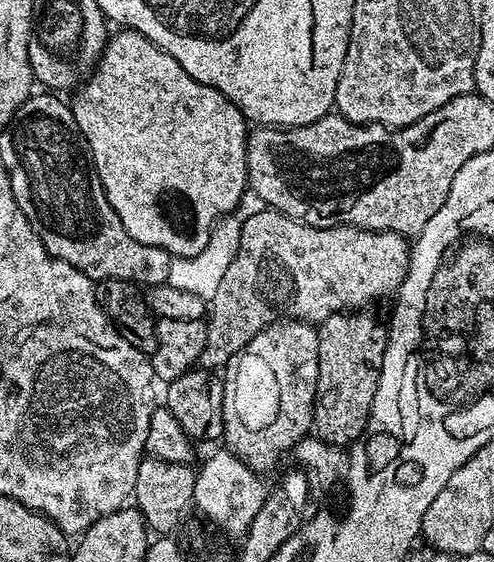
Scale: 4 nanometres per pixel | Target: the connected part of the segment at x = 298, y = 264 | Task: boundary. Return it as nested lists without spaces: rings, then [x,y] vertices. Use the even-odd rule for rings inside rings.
[[[272,210],[251,214],[251,218],[247,218],[247,222],[243,222],[239,250],[235,254],[231,266],[227,266],[227,274],[223,274],[223,282],[219,282],[219,290],[215,290],[211,307],[207,312],[207,346],[199,361],[200,367],[210,370],[224,369],[230,358],[239,350],[243,350],[243,346],[247,346],[247,342],[251,342],[251,338],[255,338],[255,334],[263,331],[268,324],[276,324],[283,320],[299,320],[312,326],[319,326],[332,312],[361,310],[366,307],[364,304],[369,304],[372,300],[379,299],[380,296],[390,295],[389,297],[392,297],[400,289],[405,275],[409,272],[410,255],[410,241],[399,235],[398,232],[372,232],[366,228],[352,228],[349,224],[341,224],[338,228],[316,228],[310,224],[304,224],[302,220],[292,220],[290,216]]]

